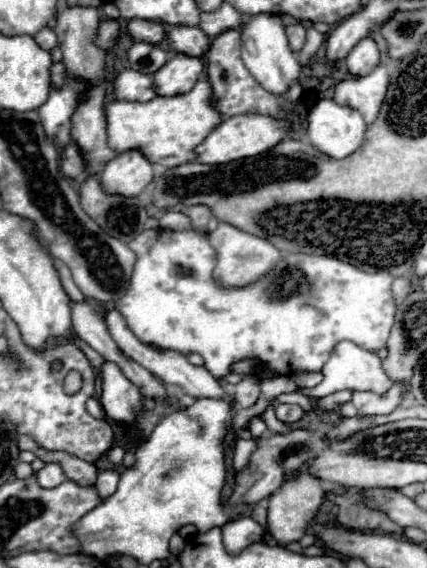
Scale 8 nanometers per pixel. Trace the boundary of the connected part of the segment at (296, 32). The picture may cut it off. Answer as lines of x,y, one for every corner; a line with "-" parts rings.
289,25
285,29
287,37
289,37
289,47
293,49
293,53
299,53
301,47
305,45
305,27
303,25

